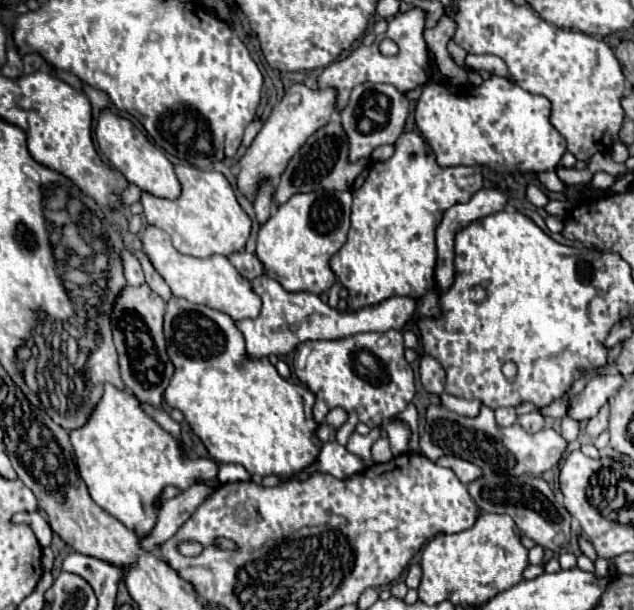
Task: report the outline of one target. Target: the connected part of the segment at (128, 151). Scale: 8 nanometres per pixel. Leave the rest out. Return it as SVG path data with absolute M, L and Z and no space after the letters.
M104 108L100 112L98 124L96 124L96 142L98 142L100 150L106 154L106 158L126 176L126 180L136 184L140 190L158 194L160 198L178 196L180 186L178 186L178 178L174 178L172 162L130 120L114 114L110 108Z

